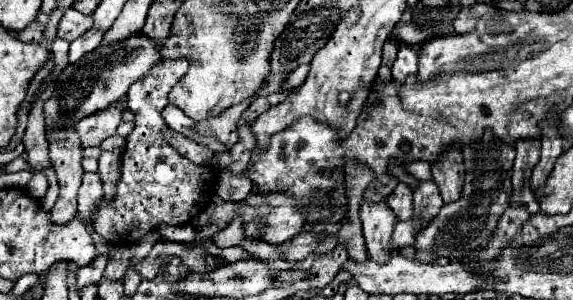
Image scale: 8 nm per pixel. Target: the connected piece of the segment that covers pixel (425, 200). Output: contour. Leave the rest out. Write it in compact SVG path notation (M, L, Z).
M419 180L413 190L415 214L423 216L425 220L431 220L439 214L441 206L443 206L443 198L439 194L437 184L433 180Z

